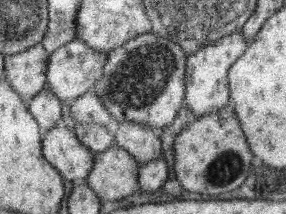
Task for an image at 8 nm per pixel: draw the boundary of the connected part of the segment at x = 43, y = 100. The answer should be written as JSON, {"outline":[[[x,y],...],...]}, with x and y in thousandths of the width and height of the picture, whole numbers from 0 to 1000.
{"outline":[[[164,402],[101,477],[101,514],[126,547],[154,621],[213,575],[220,472]]]}

